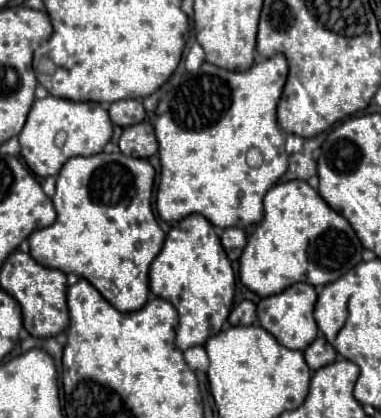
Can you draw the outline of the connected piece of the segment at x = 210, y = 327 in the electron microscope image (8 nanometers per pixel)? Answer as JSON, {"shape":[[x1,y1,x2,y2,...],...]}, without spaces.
{"shape":[[200,214,186,216,168,232,162,252,150,266,150,290,158,298,170,300,178,310,180,324,176,330,176,346,182,352,204,344,214,332,220,332,222,324,228,320,234,298,234,270,230,260,236,262,244,246,246,234,242,228,226,228,220,244,214,226]]}

